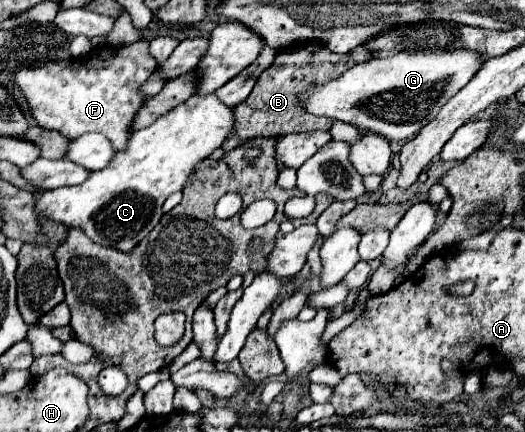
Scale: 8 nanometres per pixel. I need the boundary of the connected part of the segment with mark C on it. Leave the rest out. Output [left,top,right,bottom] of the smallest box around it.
[35,93,233,251]

